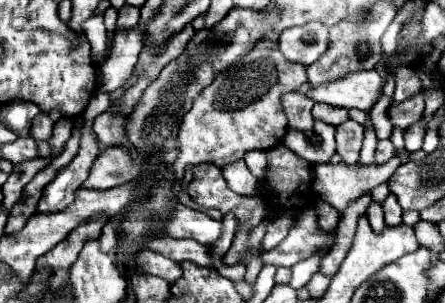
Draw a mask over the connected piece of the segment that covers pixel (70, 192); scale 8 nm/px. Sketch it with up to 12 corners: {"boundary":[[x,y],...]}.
{"boundary":[[92,122],[82,124],[76,158],[44,188],[36,212],[60,212],[100,154]]}

